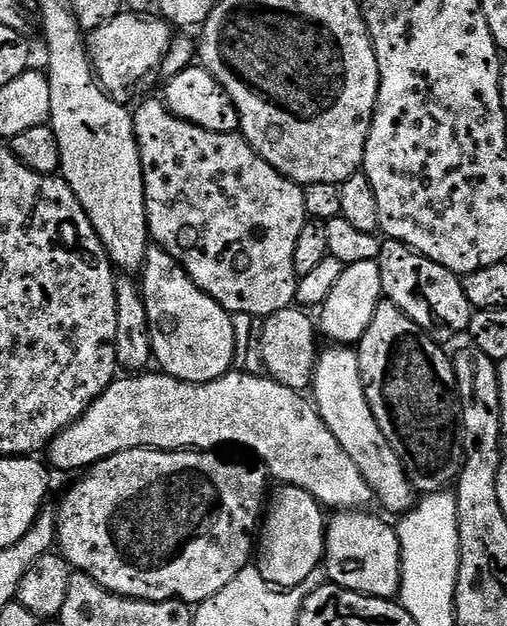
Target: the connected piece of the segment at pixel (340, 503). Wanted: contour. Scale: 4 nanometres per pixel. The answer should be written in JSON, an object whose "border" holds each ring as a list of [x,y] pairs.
{"border":[[[164,372],[149,373],[118,377],[90,404],[87,412],[79,416],[79,420],[54,434],[47,443],[48,465],[54,471],[84,472],[99,460],[124,450],[213,452],[218,449],[216,446],[246,446],[265,461],[264,469],[274,479],[277,477],[278,483],[311,492],[311,496],[315,496],[322,507],[330,511],[365,508],[370,505],[368,502],[374,501],[373,490],[367,480],[363,480],[363,472],[355,468],[355,460],[343,452],[339,440],[331,436],[331,428],[327,428],[321,419],[316,405],[302,391],[287,388],[268,376],[256,378],[253,374],[238,372],[227,373],[210,382],[184,382]]]}

